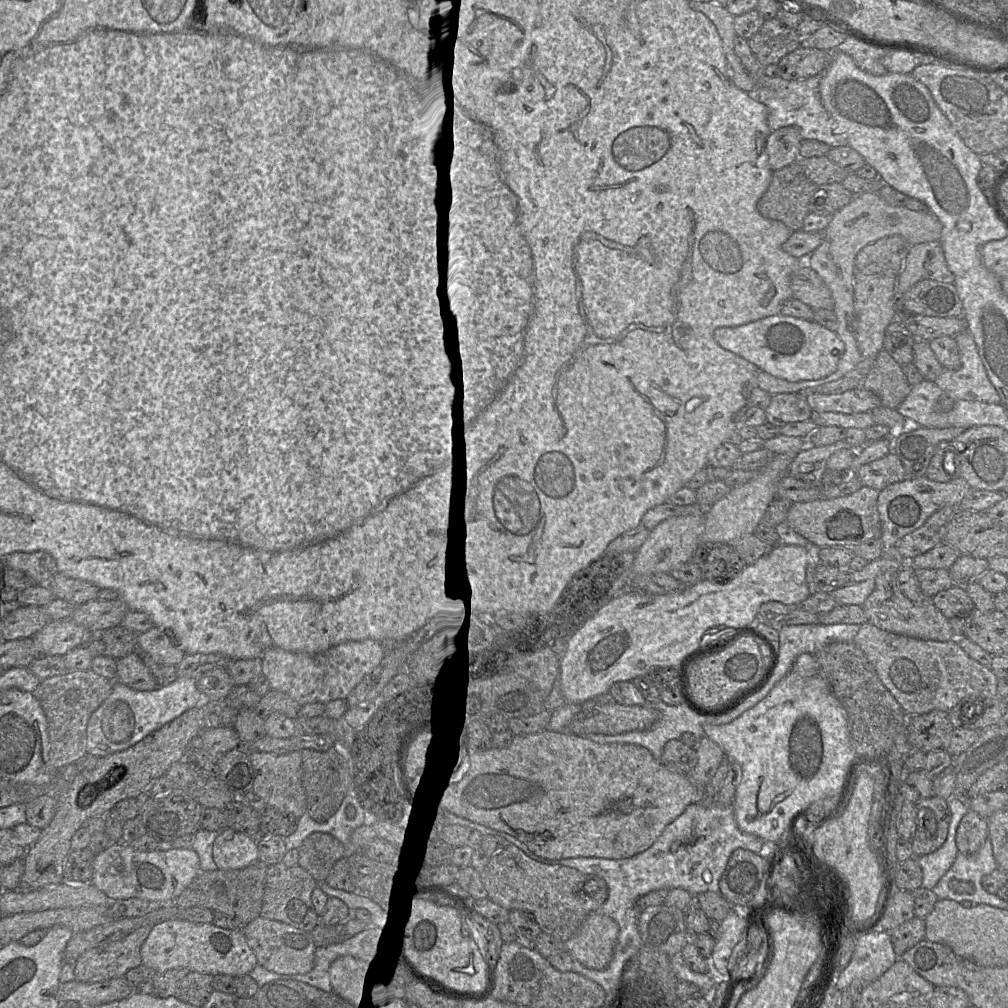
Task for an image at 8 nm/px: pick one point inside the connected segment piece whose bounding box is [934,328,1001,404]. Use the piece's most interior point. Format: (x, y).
(970, 382)

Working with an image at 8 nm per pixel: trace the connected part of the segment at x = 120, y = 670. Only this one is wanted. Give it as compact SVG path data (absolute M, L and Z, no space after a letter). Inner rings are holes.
M138 652L117 660L115 681L139 691L153 690L158 686L152 672Z

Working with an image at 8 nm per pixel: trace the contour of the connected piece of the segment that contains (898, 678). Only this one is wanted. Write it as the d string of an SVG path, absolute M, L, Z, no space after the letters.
M867 622L860 625L854 643L864 652L882 684L907 716L932 710L950 711L965 697L999 697L998 677L990 667L971 658L957 643L957 638L949 641L922 640L890 633Z

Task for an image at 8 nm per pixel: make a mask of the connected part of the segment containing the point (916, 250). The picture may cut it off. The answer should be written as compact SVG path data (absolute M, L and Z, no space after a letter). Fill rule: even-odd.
M864 193L854 196L851 202L830 217L827 228L822 232L819 247L805 259L805 264L813 269L825 282L832 293L832 310L838 320L836 333L845 344L845 351L839 360L837 369L830 375L816 380L788 381L764 371L758 375L758 387L770 394L804 393L809 388L817 387L838 380L854 370L861 361L861 353L855 337L854 275L855 259L860 250L882 238L898 235L910 245L904 266L897 277L898 298L915 283L924 278L924 263L928 253L940 246L942 224L931 212L912 211L906 207L895 207L885 202L878 193Z

